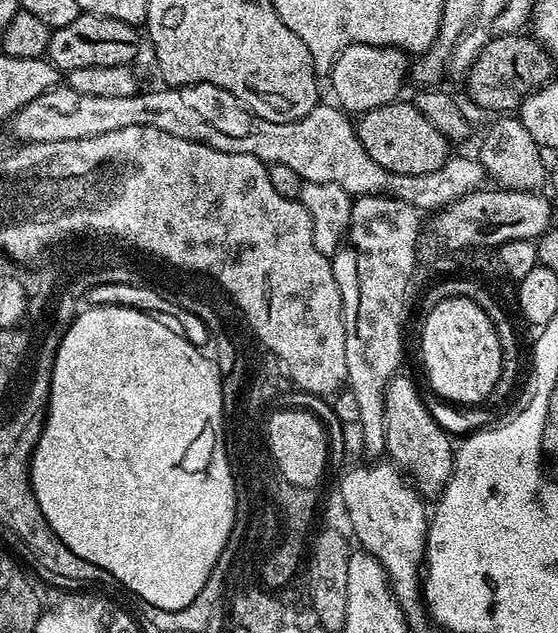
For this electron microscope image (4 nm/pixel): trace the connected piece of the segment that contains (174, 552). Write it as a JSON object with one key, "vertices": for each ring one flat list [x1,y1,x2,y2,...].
{"vertices":[[114,304,85,308,76,313,76,319,66,330,54,358,53,380,46,384,46,399,51,403,53,418,49,420,50,434,41,442,40,452,32,455,32,492,54,534,70,550,80,552,80,556,112,568,124,584,132,584,136,590,201,586,204,576,208,576,208,568,214,568,218,562,236,520,232,480,228,480,228,464,224,464,224,452,220,452,220,388,216,388,216,372,212,372,212,364,204,364,192,352,193,347,183,334,175,327,167,328,165,321,155,315]]}

